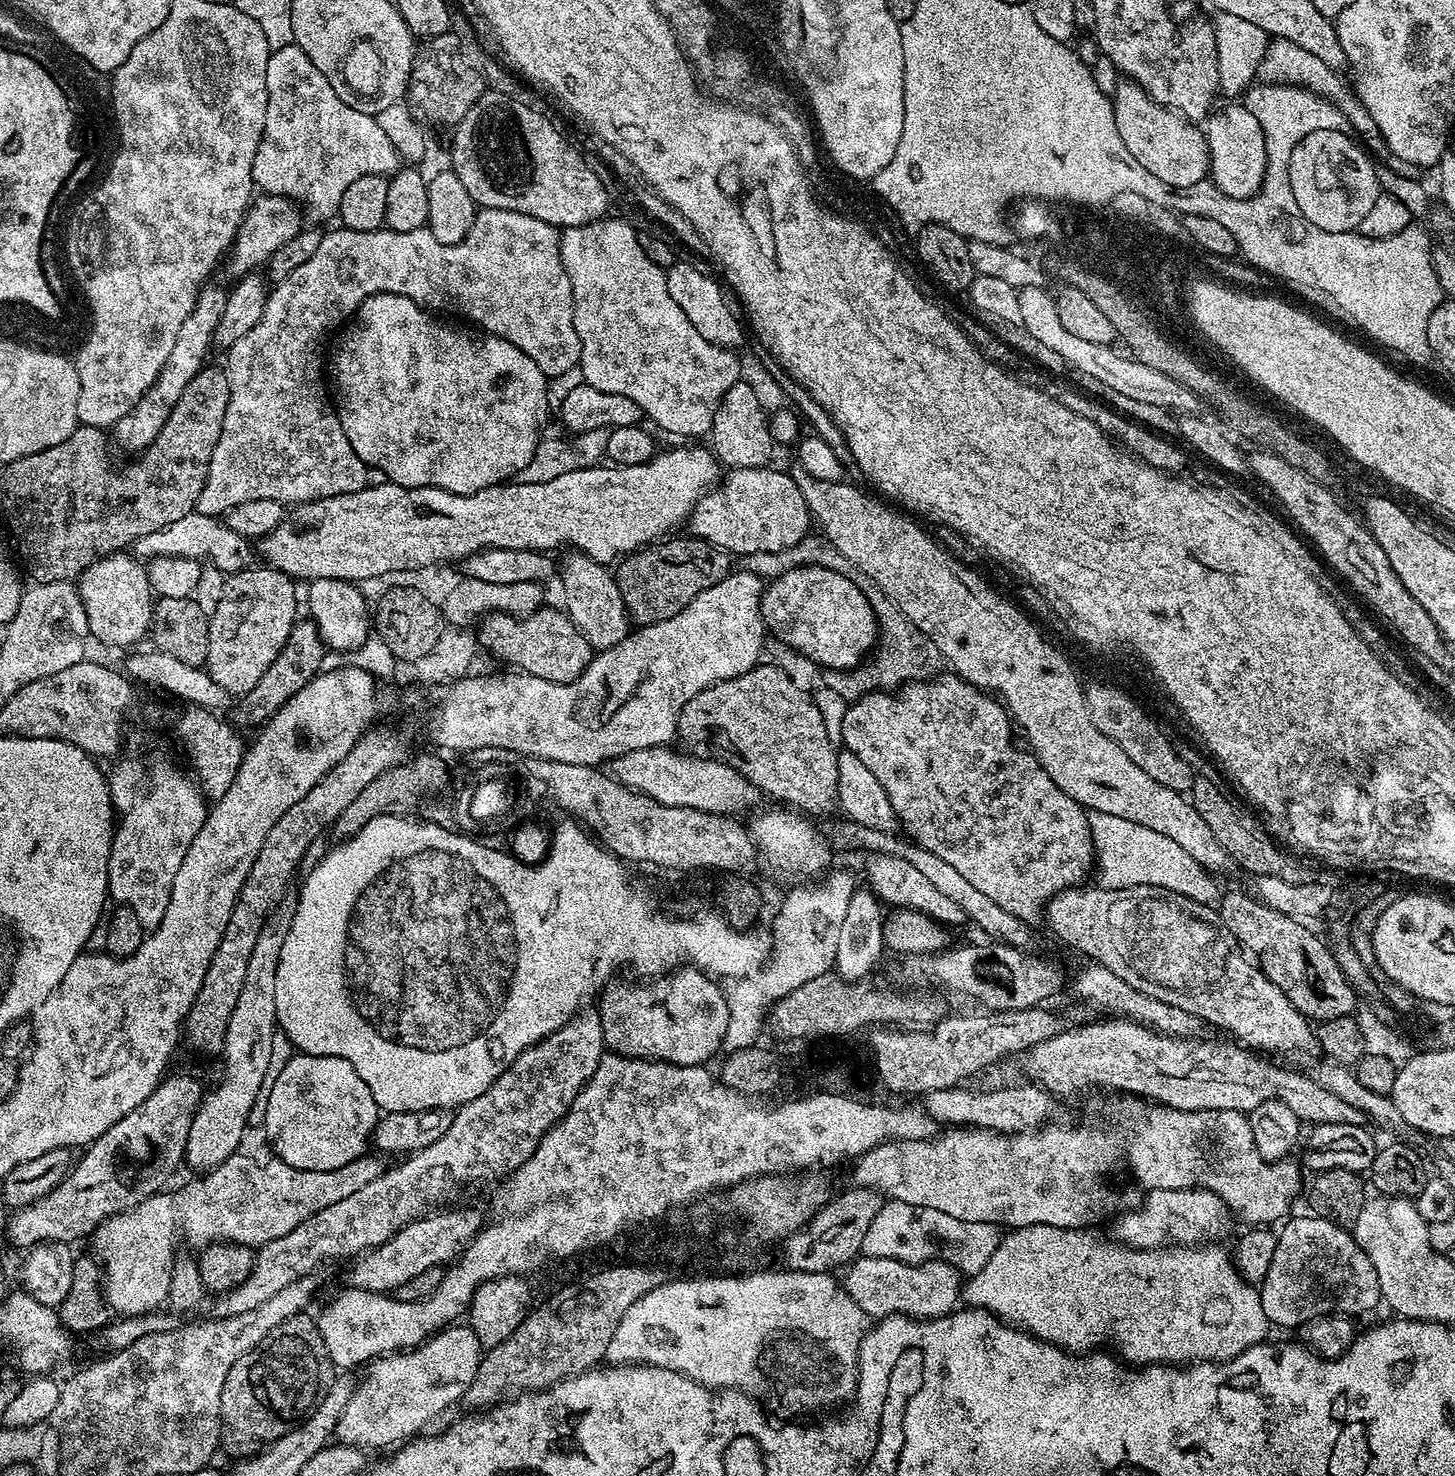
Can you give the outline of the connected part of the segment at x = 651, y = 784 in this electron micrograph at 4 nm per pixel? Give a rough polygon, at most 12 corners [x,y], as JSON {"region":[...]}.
{"region":[[660,745],[610,762],[663,805],[729,815],[762,800],[720,760]]}

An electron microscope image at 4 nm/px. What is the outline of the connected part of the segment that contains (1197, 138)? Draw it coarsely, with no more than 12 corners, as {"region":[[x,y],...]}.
{"region":[[1121,79],[1112,92],[1126,150],[1167,184],[1209,175],[1207,133]]}

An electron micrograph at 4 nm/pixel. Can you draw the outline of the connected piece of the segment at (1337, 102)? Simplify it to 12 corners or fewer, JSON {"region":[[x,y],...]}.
{"region":[[1273,39],[1258,72],[1328,99],[1377,161],[1392,156],[1382,130],[1337,69]]}

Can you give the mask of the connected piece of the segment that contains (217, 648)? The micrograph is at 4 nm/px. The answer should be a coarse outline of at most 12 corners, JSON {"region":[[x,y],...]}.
{"region":[[249,566],[208,618],[206,670],[258,686],[298,624],[297,581]]}

